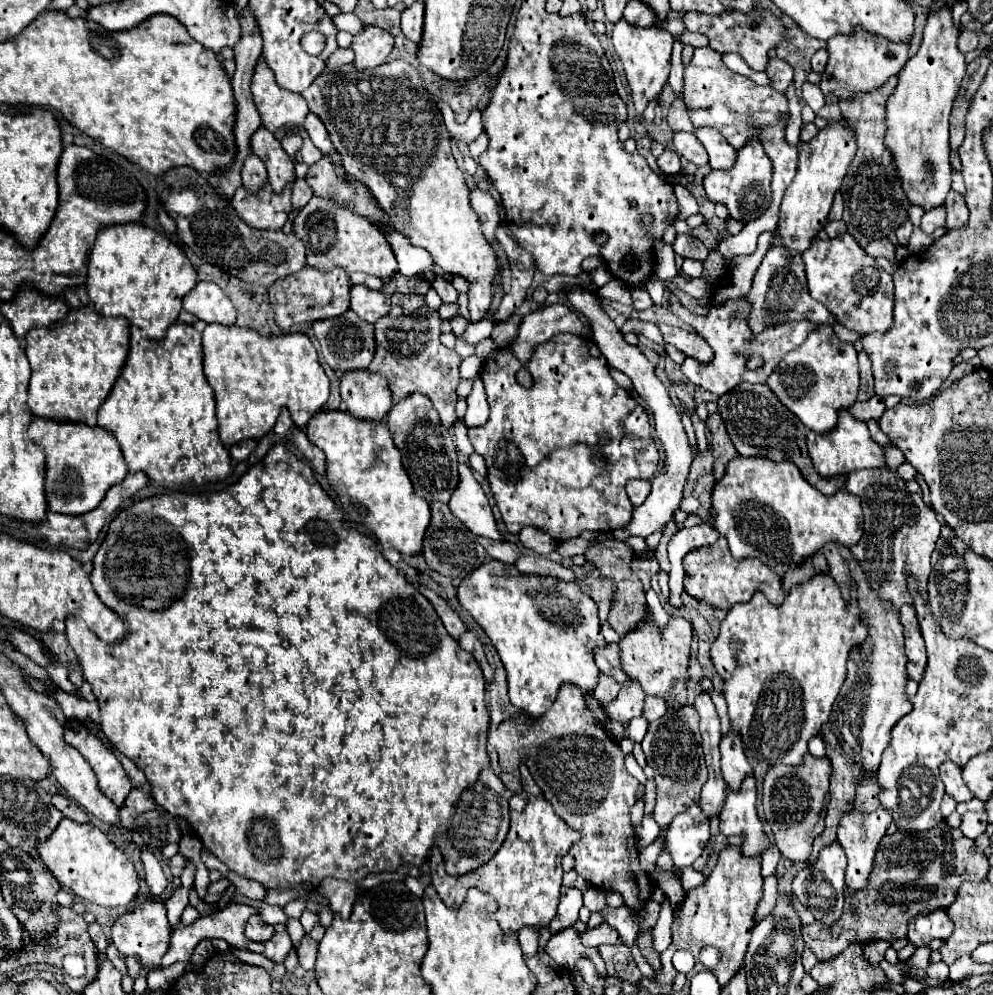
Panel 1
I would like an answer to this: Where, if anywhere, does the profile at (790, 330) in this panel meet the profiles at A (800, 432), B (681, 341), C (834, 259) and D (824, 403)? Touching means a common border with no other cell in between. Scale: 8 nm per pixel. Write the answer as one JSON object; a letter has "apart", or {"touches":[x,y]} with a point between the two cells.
{"A":{"touches":[741,382]},"B":{"touches":[710,348]},"C":"apart","D":{"touches":[789,352]}}

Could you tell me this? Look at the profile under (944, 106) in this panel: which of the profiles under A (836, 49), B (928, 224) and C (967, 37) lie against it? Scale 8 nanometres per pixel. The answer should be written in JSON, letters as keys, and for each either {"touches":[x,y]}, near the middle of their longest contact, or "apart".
{"A":{"touches":[904,66]},"B":{"touches":[933,208]},"C":{"touches":[956,43]}}

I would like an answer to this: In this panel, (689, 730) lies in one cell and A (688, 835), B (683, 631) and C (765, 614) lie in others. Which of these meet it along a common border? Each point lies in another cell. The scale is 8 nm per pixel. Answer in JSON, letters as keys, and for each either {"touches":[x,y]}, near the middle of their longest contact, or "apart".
{"A":{"touches":[681,812]},"B":{"touches":[676,710]},"C":"apart"}

